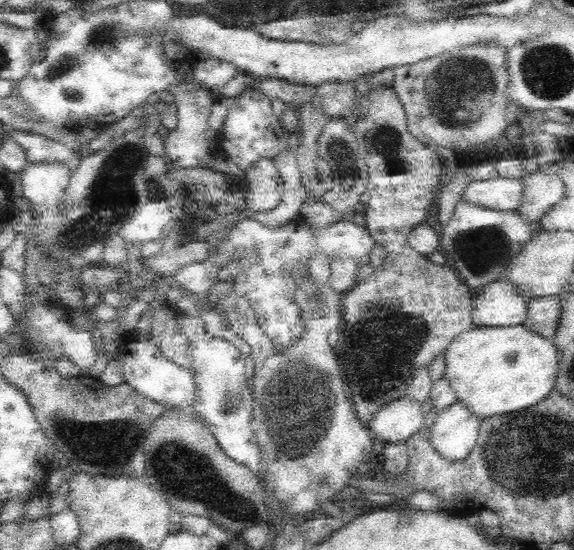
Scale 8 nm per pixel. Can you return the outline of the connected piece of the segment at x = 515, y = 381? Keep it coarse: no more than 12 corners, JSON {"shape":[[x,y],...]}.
{"shape":[[475,327],[442,356],[477,418],[520,412],[556,386],[554,340]]}

